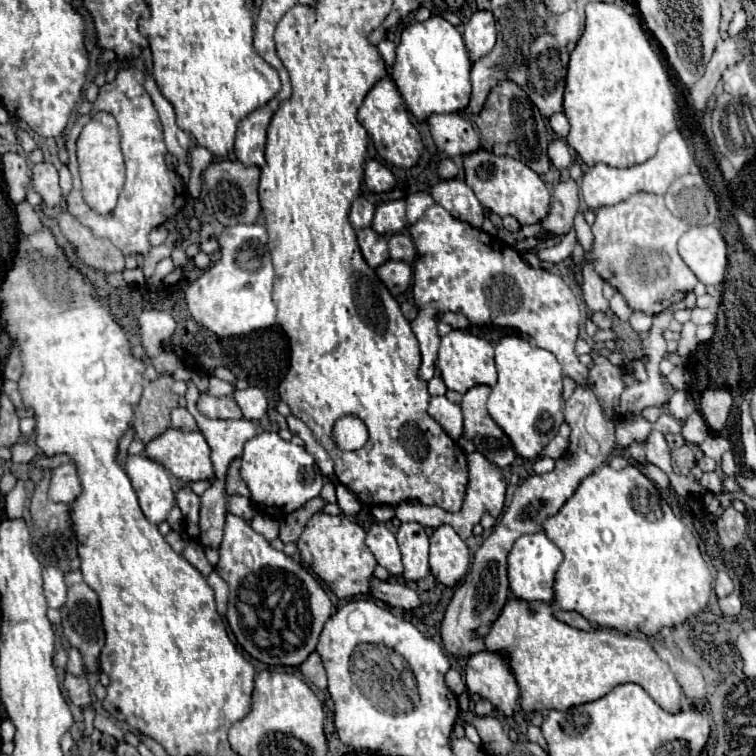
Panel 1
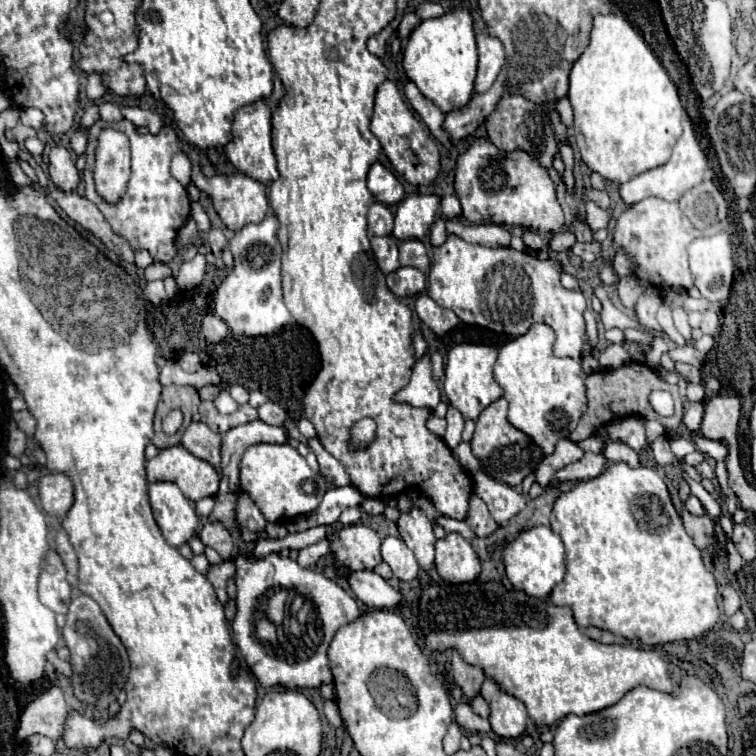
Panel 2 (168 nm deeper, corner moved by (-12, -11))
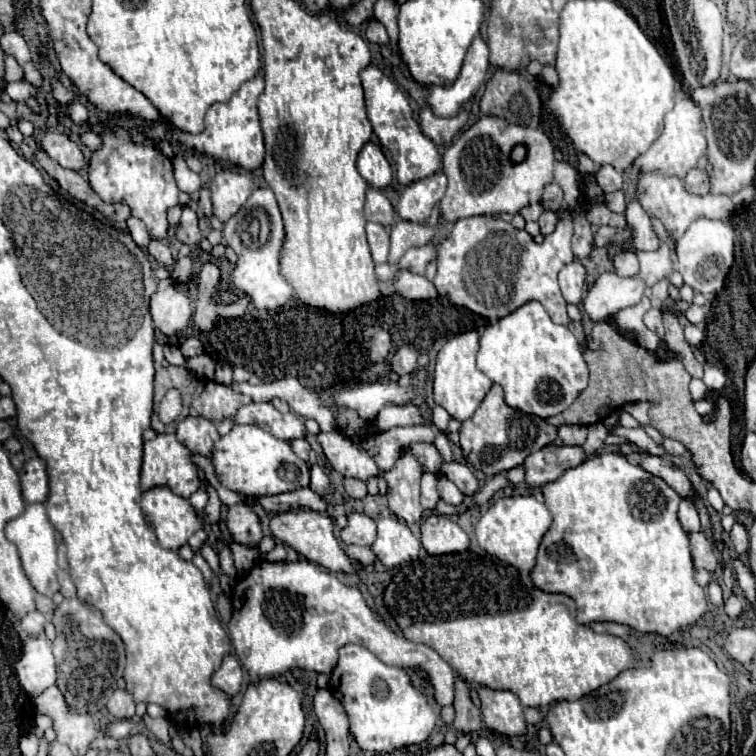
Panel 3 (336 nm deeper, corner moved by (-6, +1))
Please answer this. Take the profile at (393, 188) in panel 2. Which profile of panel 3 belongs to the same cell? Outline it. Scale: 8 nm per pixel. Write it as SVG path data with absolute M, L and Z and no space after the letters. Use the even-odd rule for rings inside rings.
M364 144L358 154L358 172L374 188L386 188L392 182L392 166L378 146Z

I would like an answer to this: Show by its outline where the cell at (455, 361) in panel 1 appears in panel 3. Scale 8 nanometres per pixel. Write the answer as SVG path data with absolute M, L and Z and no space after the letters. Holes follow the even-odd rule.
M470 330L464 334L452 336L438 352L436 370L434 370L434 402L440 404L452 418L464 422L468 420L480 402L484 400L486 392L492 386L492 380L476 368L476 352L480 348L478 332Z

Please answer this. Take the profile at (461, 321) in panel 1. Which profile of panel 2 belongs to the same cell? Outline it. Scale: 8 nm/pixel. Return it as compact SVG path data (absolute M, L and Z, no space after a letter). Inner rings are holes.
M428 294L418 296L418 300L414 304L414 310L416 310L418 318L428 328L432 328L438 336L444 336L448 330L452 330L460 322L458 316L452 310L446 310L442 306L438 306Z

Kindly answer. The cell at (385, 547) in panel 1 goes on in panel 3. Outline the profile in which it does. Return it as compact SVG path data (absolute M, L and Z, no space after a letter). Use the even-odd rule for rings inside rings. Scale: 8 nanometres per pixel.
M382 518L378 520L378 538L372 544L372 550L386 568L396 568L418 558L420 540L410 532L406 522Z

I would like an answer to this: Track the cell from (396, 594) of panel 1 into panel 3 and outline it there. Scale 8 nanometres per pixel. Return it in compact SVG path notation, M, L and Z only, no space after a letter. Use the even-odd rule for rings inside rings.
M304 508L304 510L298 510L298 512L276 514L270 520L270 530L272 530L272 536L276 536L284 544L292 546L300 556L304 556L310 562L316 562L316 564L332 570L332 572L344 572L344 574L356 574L358 572L352 558L338 544L338 540L334 536L332 520L324 514L320 514L320 512Z

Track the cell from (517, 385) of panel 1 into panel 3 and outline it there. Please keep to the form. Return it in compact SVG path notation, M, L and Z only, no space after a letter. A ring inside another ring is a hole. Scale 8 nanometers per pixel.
M538 302L524 304L510 316L484 328L476 366L504 388L508 406L544 420L562 414L588 384L588 366L580 342L570 328L554 324Z

